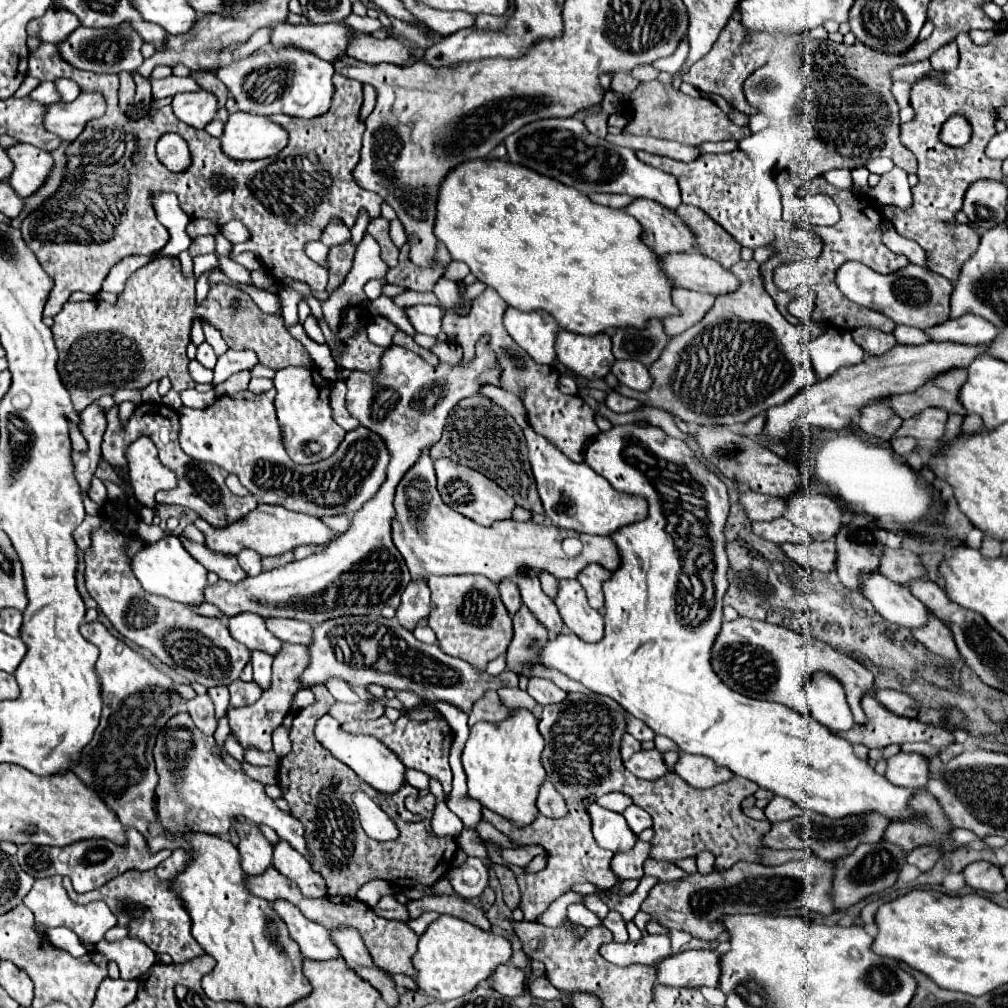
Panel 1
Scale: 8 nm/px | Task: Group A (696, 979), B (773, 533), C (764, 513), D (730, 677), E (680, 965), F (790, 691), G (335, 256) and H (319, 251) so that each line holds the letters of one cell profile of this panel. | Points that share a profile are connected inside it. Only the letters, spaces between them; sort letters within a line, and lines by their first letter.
A E
B
C
D F
G
H

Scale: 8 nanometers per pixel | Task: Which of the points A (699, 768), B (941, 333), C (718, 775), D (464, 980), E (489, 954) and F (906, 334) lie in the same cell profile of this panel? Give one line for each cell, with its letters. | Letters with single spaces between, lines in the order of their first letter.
A C
B
D E
F

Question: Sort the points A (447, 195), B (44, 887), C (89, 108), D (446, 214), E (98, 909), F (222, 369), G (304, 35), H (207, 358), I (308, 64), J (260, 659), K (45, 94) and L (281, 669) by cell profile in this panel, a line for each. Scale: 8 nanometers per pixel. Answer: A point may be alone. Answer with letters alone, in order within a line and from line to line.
A D
B E
C
F
G
H
I
J
K
L

